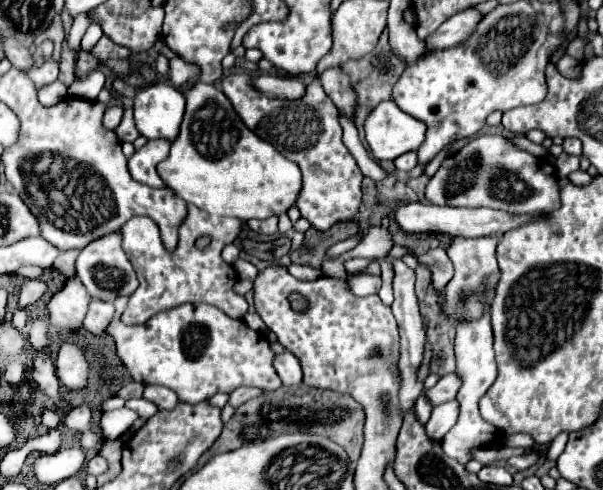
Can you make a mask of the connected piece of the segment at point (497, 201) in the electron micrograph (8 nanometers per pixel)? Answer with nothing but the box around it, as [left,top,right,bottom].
[426,136,560,216]

